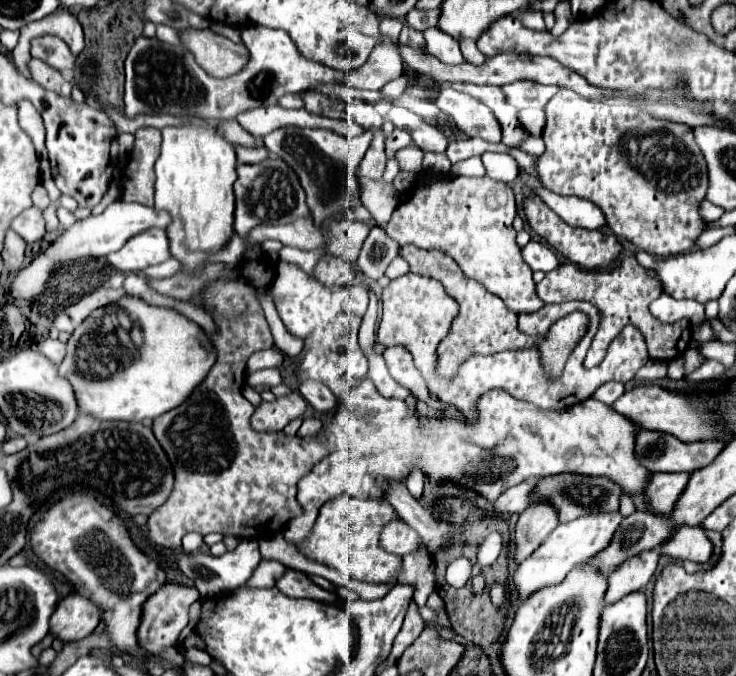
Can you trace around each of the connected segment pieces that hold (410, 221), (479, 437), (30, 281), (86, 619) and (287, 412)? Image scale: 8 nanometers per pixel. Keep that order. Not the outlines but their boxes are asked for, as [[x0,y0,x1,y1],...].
[[386,176,544,312],[284,380,650,546],[10,202,170,302],[50,594,98,644],[250,392,306,432]]

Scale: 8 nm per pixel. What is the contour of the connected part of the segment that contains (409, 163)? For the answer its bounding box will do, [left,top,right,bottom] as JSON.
[396,144,424,172]

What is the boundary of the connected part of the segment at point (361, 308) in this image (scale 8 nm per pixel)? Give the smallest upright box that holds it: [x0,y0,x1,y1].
[344,284,368,316]

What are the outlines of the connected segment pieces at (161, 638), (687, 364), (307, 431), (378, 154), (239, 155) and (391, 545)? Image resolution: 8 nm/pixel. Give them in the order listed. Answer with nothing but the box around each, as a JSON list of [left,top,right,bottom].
[[138,584,200,654],[682,350,704,374],[298,416,322,438],[360,134,386,180],[234,144,268,164],[380,520,410,556]]

